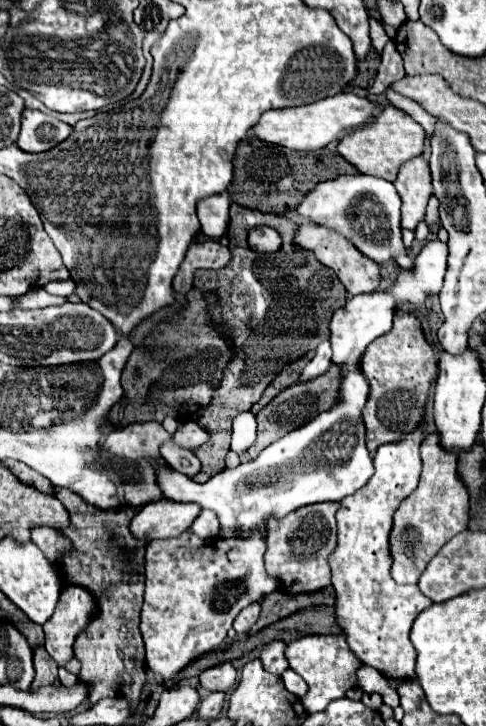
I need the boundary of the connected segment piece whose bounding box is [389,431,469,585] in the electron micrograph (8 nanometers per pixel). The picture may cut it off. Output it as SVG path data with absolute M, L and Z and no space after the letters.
M437 431L425 437L421 445L423 471L419 485L409 497L405 497L405 501L401 501L393 517L393 529L389 535L389 551L393 559L391 575L399 585L417 583L435 553L469 525L469 493L465 493L465 485L461 485L461 477L457 477L457 455L443 449L439 437Z

